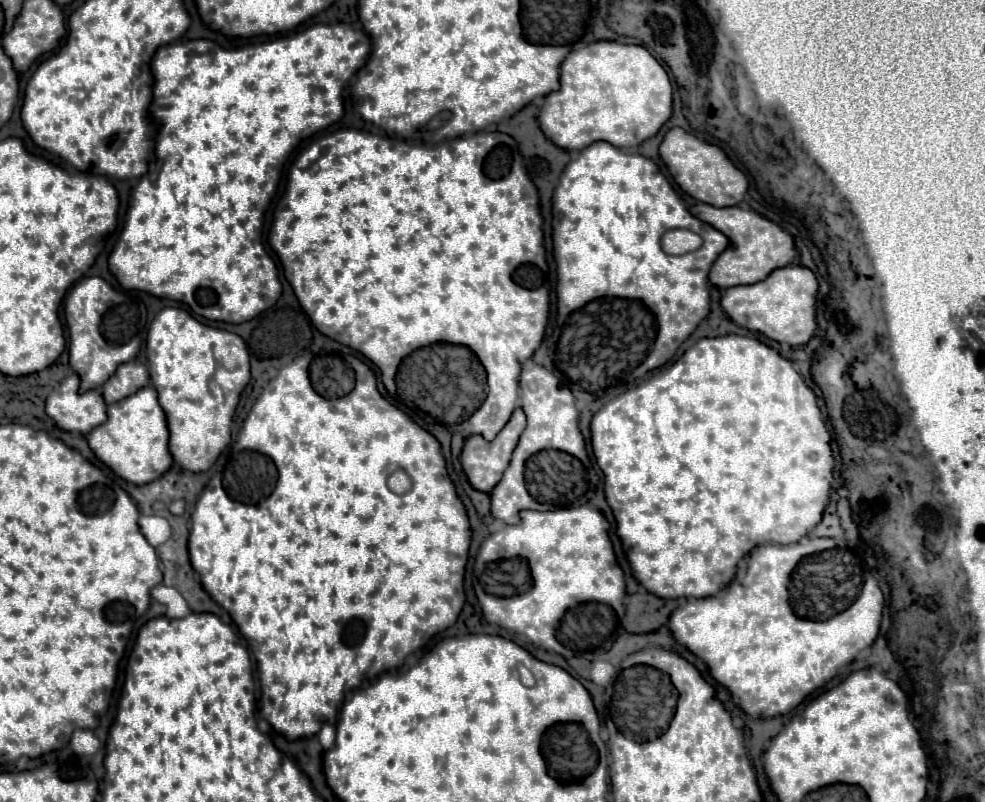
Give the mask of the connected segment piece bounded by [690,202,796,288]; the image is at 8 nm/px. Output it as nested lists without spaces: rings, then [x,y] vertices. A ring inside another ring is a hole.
[[[702,202],[692,206],[690,212],[696,218],[700,218],[702,222],[706,222],[706,224],[714,226],[716,230],[720,230],[722,234],[726,234],[732,242],[732,246],[728,246],[718,256],[718,260],[714,262],[714,266],[710,270],[710,282],[718,288],[732,288],[732,286],[740,286],[740,284],[756,284],[756,282],[764,280],[772,270],[784,268],[796,260],[794,238],[784,228],[780,228],[778,224],[760,216],[758,212],[744,210],[740,206],[716,208],[716,206],[702,204]]]

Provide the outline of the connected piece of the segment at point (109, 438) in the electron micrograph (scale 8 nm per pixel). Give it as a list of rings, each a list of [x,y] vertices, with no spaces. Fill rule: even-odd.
[[[146,386],[126,400],[110,404],[108,420],[88,434],[88,444],[94,454],[120,478],[134,484],[148,484],[162,476],[174,464],[168,450],[168,438],[168,422],[162,406],[158,404],[158,394],[152,386]]]

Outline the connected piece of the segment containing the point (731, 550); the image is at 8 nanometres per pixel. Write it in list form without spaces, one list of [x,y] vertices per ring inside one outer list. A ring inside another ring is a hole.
[[[728,334],[728,336],[718,336],[718,338],[702,338],[698,340],[692,348],[688,348],[681,357],[674,362],[669,363],[657,370],[650,373],[649,379],[646,382],[642,382],[640,386],[632,388],[632,390],[626,390],[624,394],[616,396],[614,400],[610,400],[602,410],[598,410],[592,418],[592,424],[590,424],[590,430],[592,430],[592,448],[594,448],[594,456],[596,456],[596,462],[598,466],[602,468],[604,472],[604,490],[606,490],[606,500],[616,516],[616,522],[618,522],[618,528],[616,528],[616,534],[620,536],[622,544],[624,544],[624,550],[628,554],[628,560],[630,560],[630,566],[634,570],[634,576],[638,578],[638,582],[642,586],[646,586],[650,592],[654,592],[656,596],[660,598],[704,598],[704,596],[712,596],[716,594],[718,590],[726,588],[726,584],[730,584],[730,580],[734,580],[736,572],[738,572],[738,562],[756,546],[760,544],[792,544],[792,542],[798,542],[802,536],[806,536],[820,520],[822,520],[822,514],[824,514],[824,508],[828,504],[828,498],[830,498],[830,486],[832,486],[832,472],[834,472],[834,454],[832,454],[832,448],[830,448],[830,434],[826,430],[826,424],[822,420],[822,412],[816,404],[816,394],[812,392],[812,388],[808,388],[804,384],[804,378],[794,370],[792,362],[782,358],[774,348],[766,346],[764,342],[760,342],[758,338],[752,338],[752,336],[738,336],[738,334]]]

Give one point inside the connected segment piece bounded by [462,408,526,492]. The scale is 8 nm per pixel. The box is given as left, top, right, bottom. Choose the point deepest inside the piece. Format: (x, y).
(484, 462)

